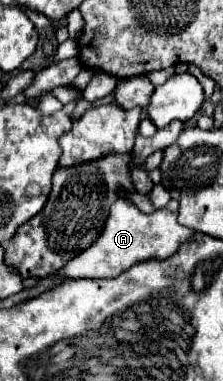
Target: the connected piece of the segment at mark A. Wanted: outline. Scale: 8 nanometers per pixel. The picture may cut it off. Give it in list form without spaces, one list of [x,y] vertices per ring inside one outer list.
[[[119,199],[113,203],[111,213],[107,217],[107,223],[97,237],[97,241],[79,253],[75,259],[71,259],[59,273],[67,275],[69,279],[75,277],[87,277],[87,279],[107,279],[107,277],[117,277],[123,269],[129,269],[131,265],[139,261],[151,261],[151,259],[169,259],[179,251],[181,245],[191,241],[195,235],[193,229],[183,227],[177,223],[177,213],[169,209],[157,209],[149,215],[141,213],[133,203]]]

